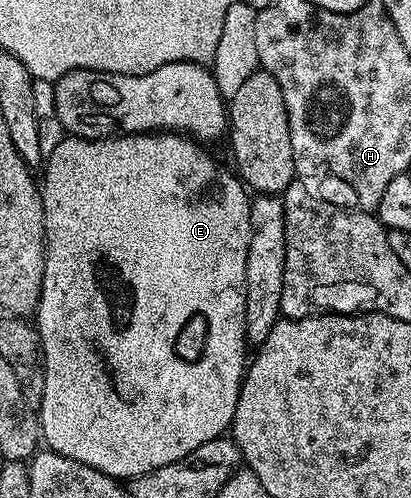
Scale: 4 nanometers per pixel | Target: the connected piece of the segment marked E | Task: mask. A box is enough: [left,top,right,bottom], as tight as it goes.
[33,132,251,480]

